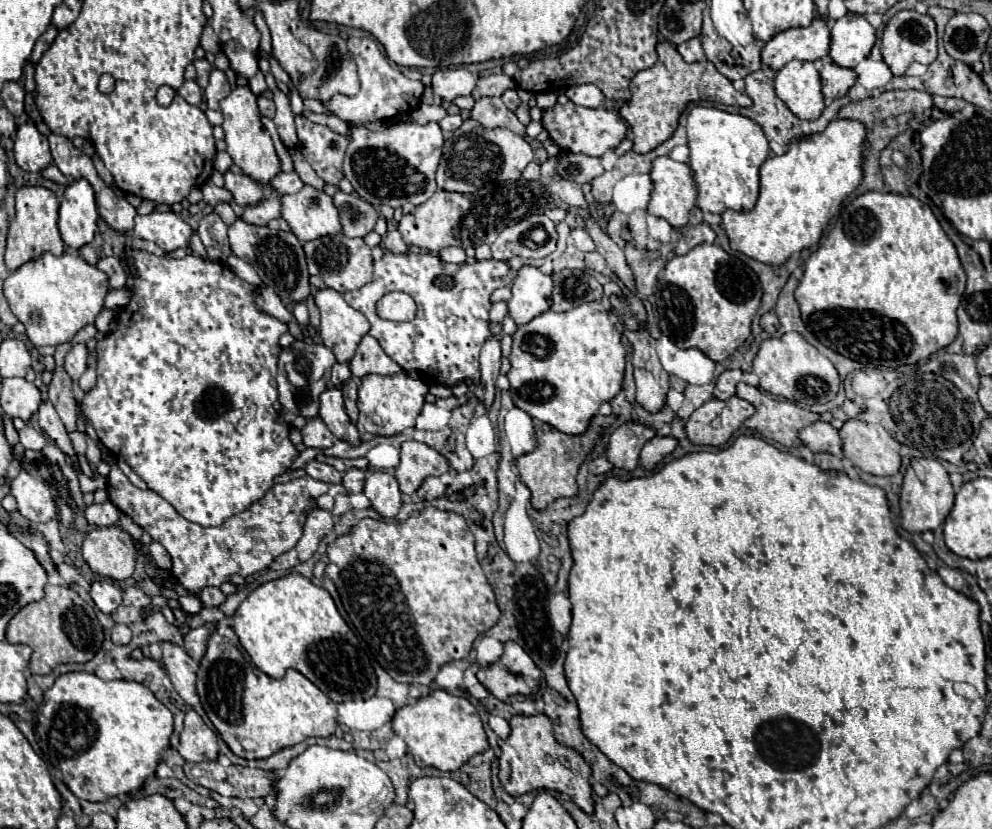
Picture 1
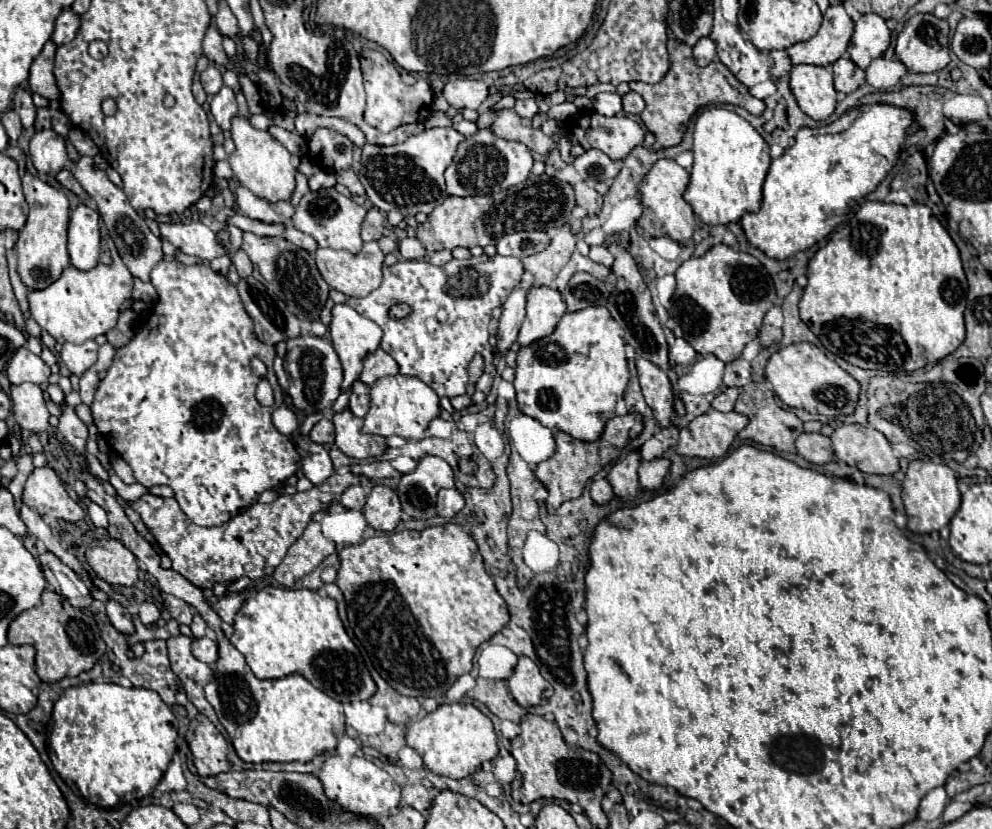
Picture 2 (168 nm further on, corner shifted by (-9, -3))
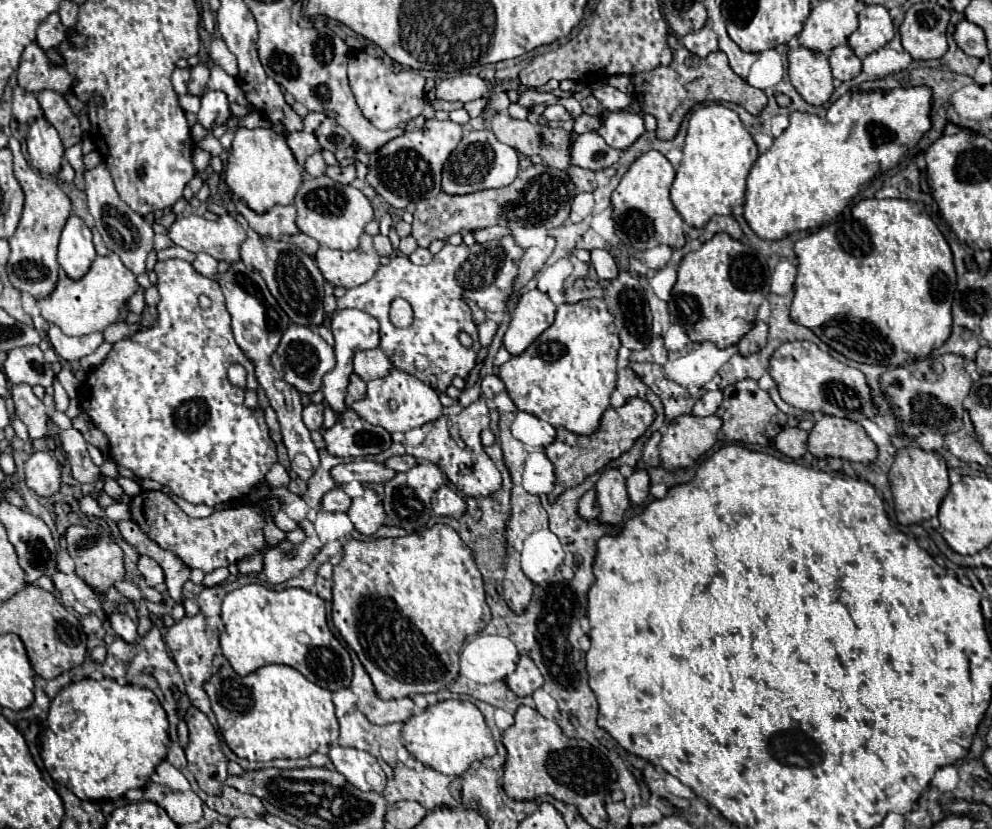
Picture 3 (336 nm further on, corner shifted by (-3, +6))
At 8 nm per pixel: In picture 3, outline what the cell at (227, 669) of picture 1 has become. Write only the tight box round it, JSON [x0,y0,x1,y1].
[203,663,339,761]

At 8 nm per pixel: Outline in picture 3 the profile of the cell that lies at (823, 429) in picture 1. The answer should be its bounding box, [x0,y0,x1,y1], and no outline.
[775,427,809,459]

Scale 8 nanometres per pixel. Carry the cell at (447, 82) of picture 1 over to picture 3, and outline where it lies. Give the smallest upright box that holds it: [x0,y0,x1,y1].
[437,75,487,101]

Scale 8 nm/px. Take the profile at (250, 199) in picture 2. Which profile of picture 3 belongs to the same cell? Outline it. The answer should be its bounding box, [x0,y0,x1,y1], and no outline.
[235,201,299,239]

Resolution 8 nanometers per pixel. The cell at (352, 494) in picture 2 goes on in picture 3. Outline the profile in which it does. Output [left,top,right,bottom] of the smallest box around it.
[321,487,351,511]

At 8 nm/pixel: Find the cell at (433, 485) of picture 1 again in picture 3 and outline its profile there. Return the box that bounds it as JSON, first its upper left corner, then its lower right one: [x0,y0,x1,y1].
[431,485,465,517]

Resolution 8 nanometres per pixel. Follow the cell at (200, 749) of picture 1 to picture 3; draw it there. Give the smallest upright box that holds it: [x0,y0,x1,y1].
[185,705,227,795]

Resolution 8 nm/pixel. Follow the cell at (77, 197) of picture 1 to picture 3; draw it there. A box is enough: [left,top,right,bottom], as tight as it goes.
[59,215,97,279]

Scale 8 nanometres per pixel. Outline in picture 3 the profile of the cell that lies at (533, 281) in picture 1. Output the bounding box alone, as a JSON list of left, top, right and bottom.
[503,289,555,355]

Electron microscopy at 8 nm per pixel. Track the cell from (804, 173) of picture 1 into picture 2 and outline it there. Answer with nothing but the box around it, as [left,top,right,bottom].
[741,104,915,260]

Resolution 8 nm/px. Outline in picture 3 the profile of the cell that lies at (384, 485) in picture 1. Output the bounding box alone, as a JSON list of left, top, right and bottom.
[347,487,387,535]

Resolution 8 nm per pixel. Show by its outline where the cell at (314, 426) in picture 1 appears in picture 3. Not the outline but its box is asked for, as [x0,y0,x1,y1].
[303,403,323,431]

